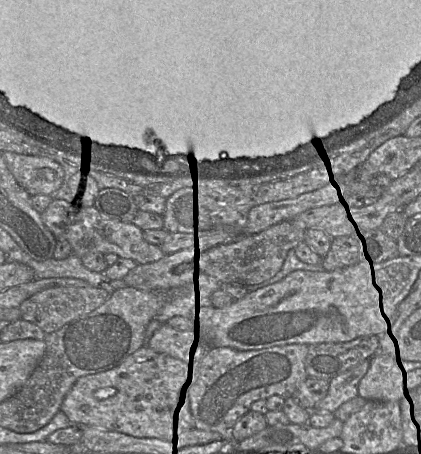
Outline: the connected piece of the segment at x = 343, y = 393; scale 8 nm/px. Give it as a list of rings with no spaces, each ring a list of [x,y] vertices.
[[[364,360],[360,362],[358,365],[355,367],[337,375],[333,379],[329,381],[329,389],[326,397],[322,399],[316,406],[316,410],[310,410],[310,411],[317,411],[317,412],[335,412],[341,405],[346,403],[347,401],[355,398],[358,396],[358,385],[361,381],[361,379],[366,375],[368,369],[370,367],[370,360]]]

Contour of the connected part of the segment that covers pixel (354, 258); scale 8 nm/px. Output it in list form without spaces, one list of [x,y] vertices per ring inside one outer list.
[[[338,236],[332,238],[331,247],[322,258],[321,267],[325,271],[333,271],[364,261],[376,259],[368,257],[366,244],[360,236]]]

